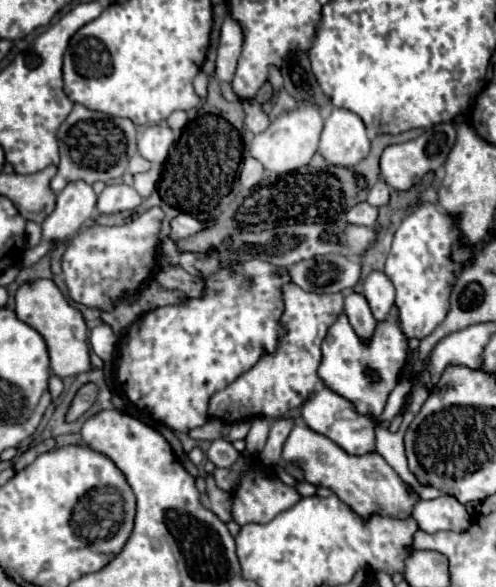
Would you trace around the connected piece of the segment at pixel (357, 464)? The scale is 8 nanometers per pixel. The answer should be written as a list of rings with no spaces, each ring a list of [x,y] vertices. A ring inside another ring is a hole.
[[[305,424],[295,426],[289,434],[283,446],[283,458],[301,466],[307,482],[331,488],[345,504],[349,504],[363,518],[371,512],[407,518],[411,514],[413,504],[417,502],[417,496],[401,482],[397,472],[385,462],[385,458],[379,452],[373,450],[361,456],[353,456],[339,448],[333,440],[329,440],[323,434],[317,434]]]

